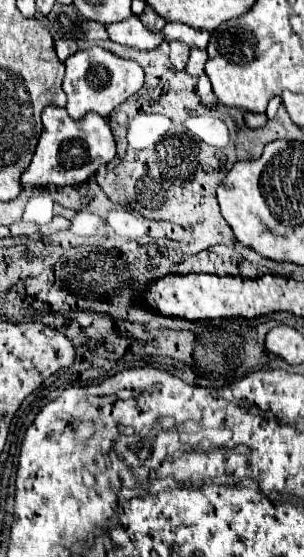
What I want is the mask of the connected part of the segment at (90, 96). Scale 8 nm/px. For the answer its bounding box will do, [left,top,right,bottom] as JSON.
[64,46,144,120]

